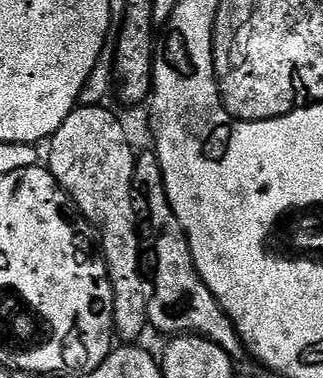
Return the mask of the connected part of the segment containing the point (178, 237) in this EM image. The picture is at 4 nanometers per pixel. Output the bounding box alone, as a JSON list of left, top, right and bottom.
[135,153,244,360]

